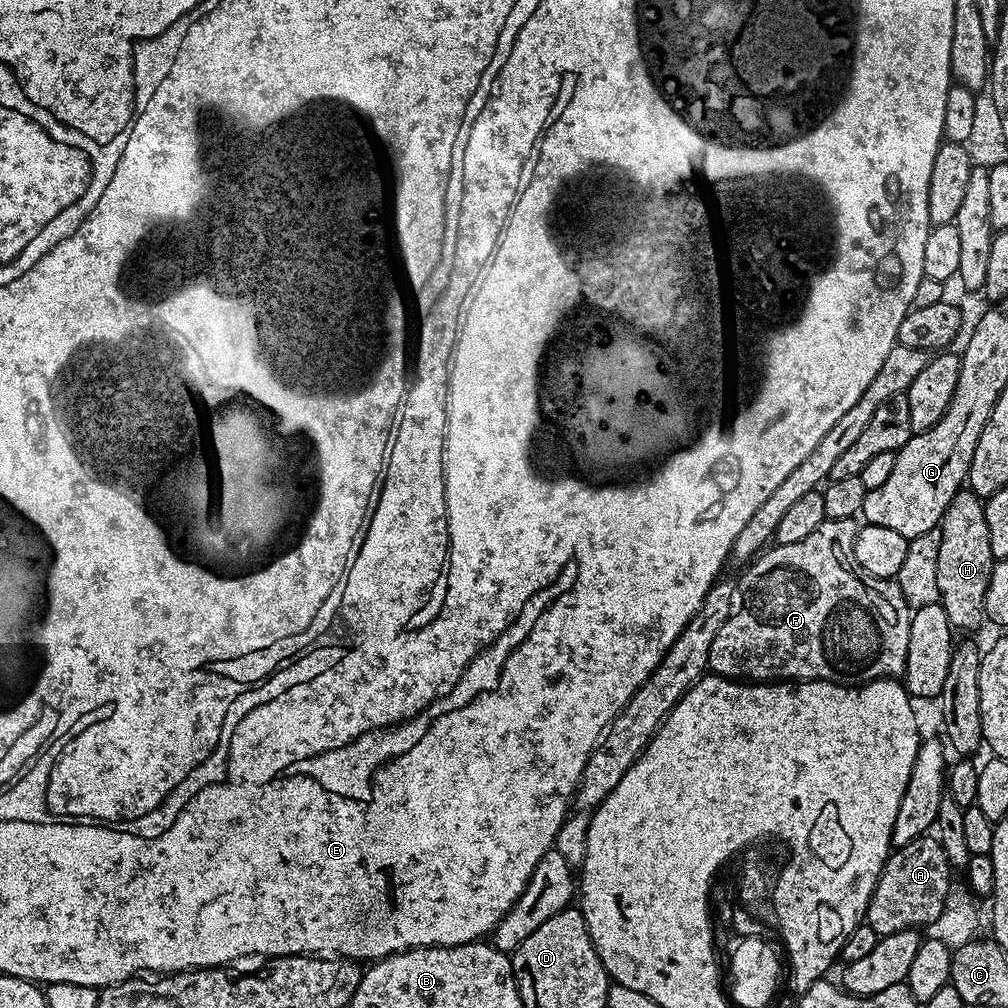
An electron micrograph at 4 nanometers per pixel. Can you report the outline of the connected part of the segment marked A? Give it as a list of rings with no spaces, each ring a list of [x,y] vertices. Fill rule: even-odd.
[[[925,834],[914,838],[914,842],[906,842],[906,846],[895,849],[889,855],[882,874],[874,886],[874,894],[868,903],[867,924],[882,936],[898,934],[902,930],[927,929],[928,925],[935,922],[939,914],[942,913],[943,907],[946,906],[948,891],[954,883],[954,869],[948,863],[946,850],[940,845],[939,839],[935,835]]]

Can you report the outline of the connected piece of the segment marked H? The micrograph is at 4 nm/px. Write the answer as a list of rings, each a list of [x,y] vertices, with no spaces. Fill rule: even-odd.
[[[961,490],[950,506],[946,506],[946,514],[938,527],[942,534],[942,547],[938,550],[939,603],[946,610],[953,629],[972,632],[986,620],[986,586],[990,586],[994,563],[990,554],[990,530],[986,530],[984,500],[971,490]]]

